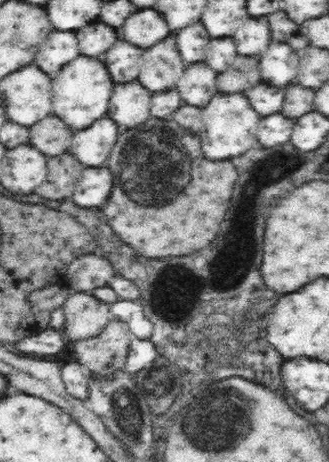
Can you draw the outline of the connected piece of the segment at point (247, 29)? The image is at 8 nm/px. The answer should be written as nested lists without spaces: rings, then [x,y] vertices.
[[[247,18],[233,36],[237,52],[253,56],[269,46],[269,22],[265,18]]]

